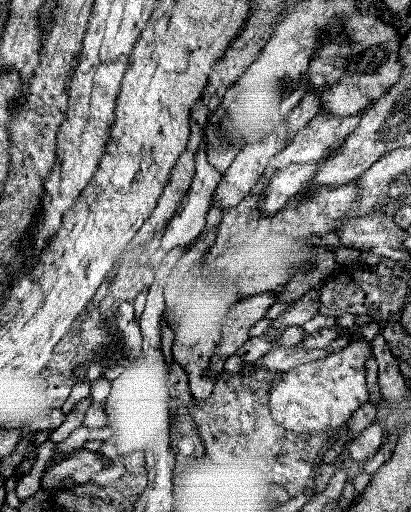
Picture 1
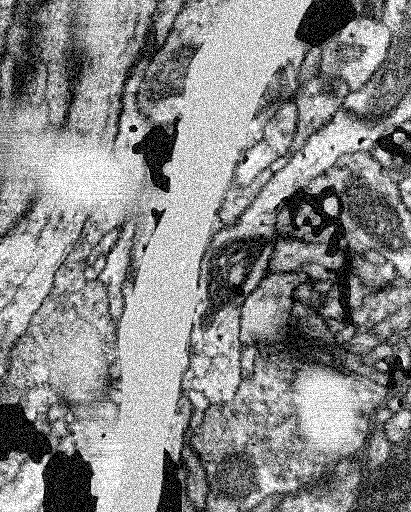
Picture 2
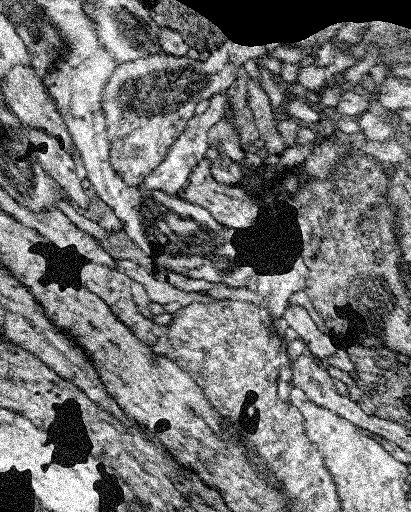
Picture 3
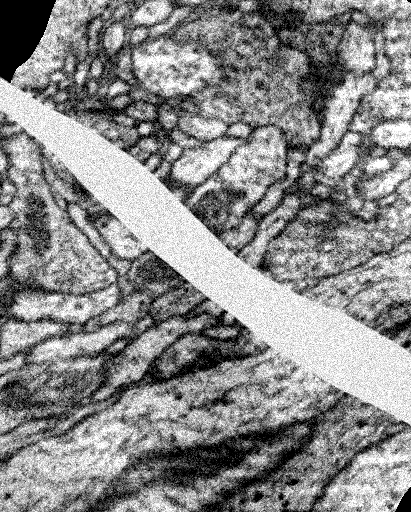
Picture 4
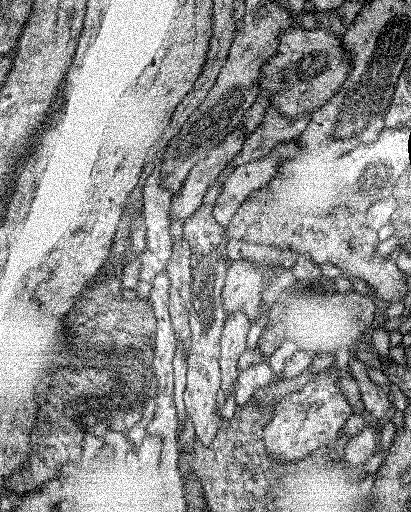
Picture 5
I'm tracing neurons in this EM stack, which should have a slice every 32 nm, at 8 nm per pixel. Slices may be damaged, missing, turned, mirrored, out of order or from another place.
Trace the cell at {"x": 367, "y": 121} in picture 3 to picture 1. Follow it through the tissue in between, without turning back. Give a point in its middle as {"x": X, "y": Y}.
{"x": 366, "y": 444}

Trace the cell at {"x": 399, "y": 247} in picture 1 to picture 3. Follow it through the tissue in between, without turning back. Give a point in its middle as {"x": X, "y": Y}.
{"x": 155, "y": 101}

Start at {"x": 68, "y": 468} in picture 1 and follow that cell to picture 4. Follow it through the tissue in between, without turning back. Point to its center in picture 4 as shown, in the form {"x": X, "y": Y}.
{"x": 401, "y": 134}

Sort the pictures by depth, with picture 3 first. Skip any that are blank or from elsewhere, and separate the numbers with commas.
3, 2, 4, 5, 1

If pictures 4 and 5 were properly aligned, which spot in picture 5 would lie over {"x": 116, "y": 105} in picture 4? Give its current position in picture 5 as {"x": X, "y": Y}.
{"x": 330, "y": 352}

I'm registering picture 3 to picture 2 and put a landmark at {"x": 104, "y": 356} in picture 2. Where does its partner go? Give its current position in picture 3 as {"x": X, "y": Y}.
{"x": 252, "y": 324}

